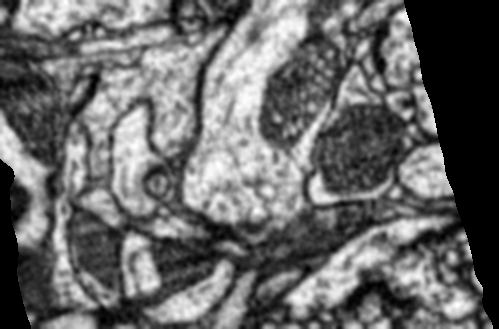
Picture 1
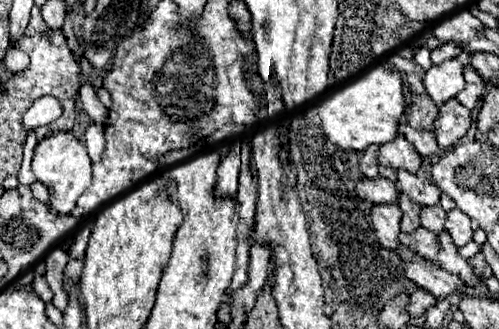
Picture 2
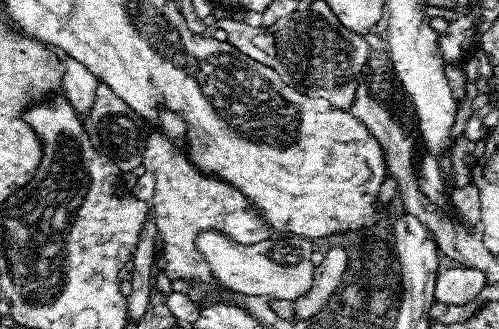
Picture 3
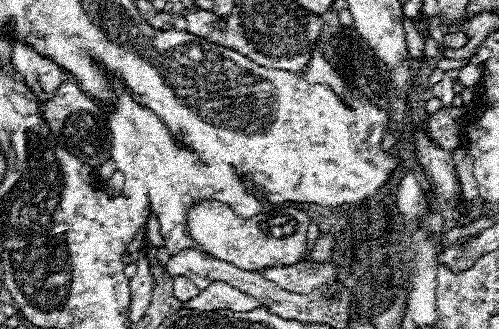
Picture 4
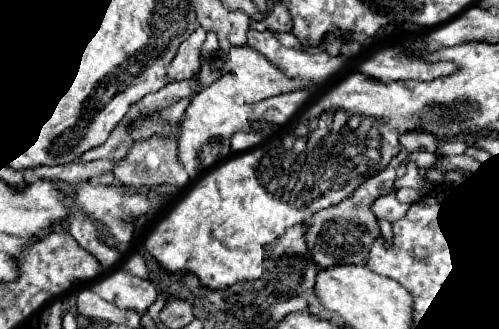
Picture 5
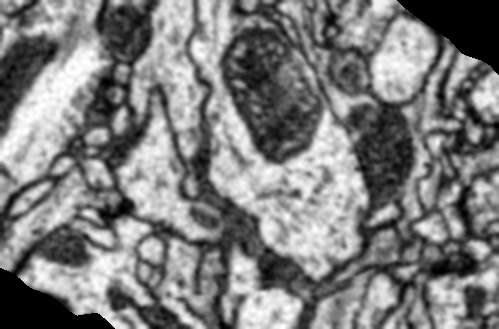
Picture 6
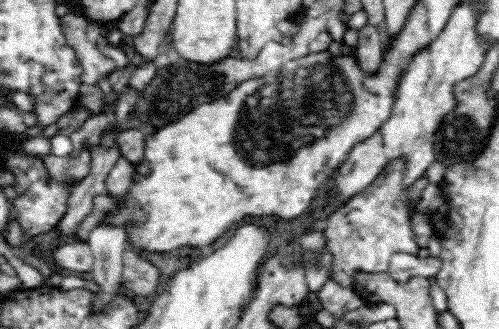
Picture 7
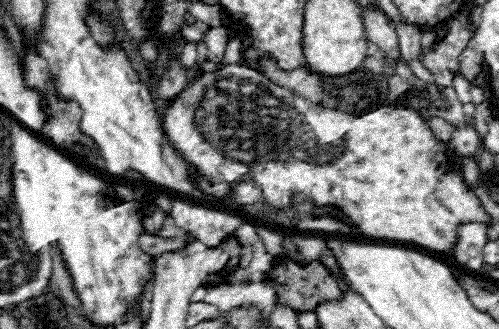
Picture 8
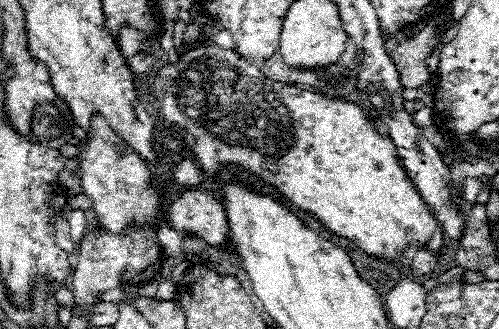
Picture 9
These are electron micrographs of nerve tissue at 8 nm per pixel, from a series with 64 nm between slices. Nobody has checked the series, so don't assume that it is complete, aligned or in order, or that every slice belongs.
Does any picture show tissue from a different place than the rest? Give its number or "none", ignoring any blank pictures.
2

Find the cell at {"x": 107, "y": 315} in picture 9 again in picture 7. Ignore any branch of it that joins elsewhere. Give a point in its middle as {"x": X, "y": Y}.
{"x": 389, "y": 328}

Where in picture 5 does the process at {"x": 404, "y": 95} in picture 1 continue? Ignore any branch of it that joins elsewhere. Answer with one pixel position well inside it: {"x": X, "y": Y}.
{"x": 389, "y": 208}

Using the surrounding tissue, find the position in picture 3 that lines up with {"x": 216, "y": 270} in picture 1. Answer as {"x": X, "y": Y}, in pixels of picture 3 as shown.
{"x": 392, "y": 223}

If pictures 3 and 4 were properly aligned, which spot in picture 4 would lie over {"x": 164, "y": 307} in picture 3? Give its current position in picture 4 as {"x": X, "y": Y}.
{"x": 168, "y": 289}

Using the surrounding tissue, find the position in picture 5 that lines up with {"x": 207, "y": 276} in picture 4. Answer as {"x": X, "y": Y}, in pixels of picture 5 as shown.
{"x": 209, "y": 69}

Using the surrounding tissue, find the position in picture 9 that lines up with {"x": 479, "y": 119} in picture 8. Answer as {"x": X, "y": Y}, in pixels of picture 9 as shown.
{"x": 422, "y": 125}

